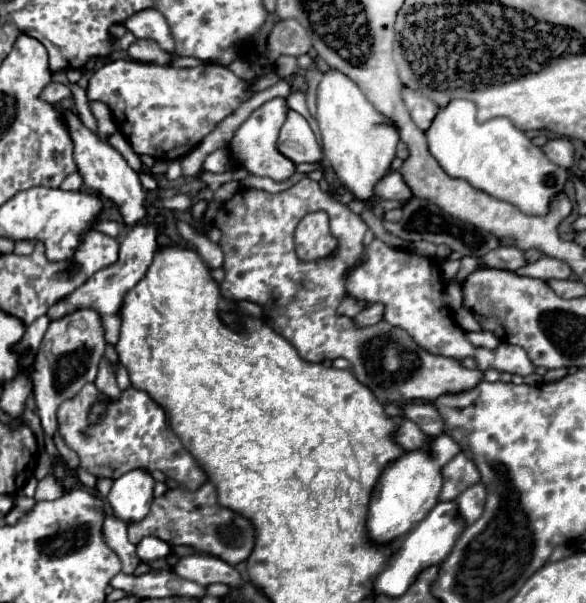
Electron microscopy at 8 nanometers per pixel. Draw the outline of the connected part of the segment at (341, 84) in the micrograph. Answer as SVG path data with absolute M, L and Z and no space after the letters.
M331 69L323 73L317 89L317 123L321 131L321 143L325 159L331 163L339 181L357 197L367 201L373 197L375 183L389 173L389 165L395 159L395 147L399 141L397 129L375 111L361 89L343 73Z

